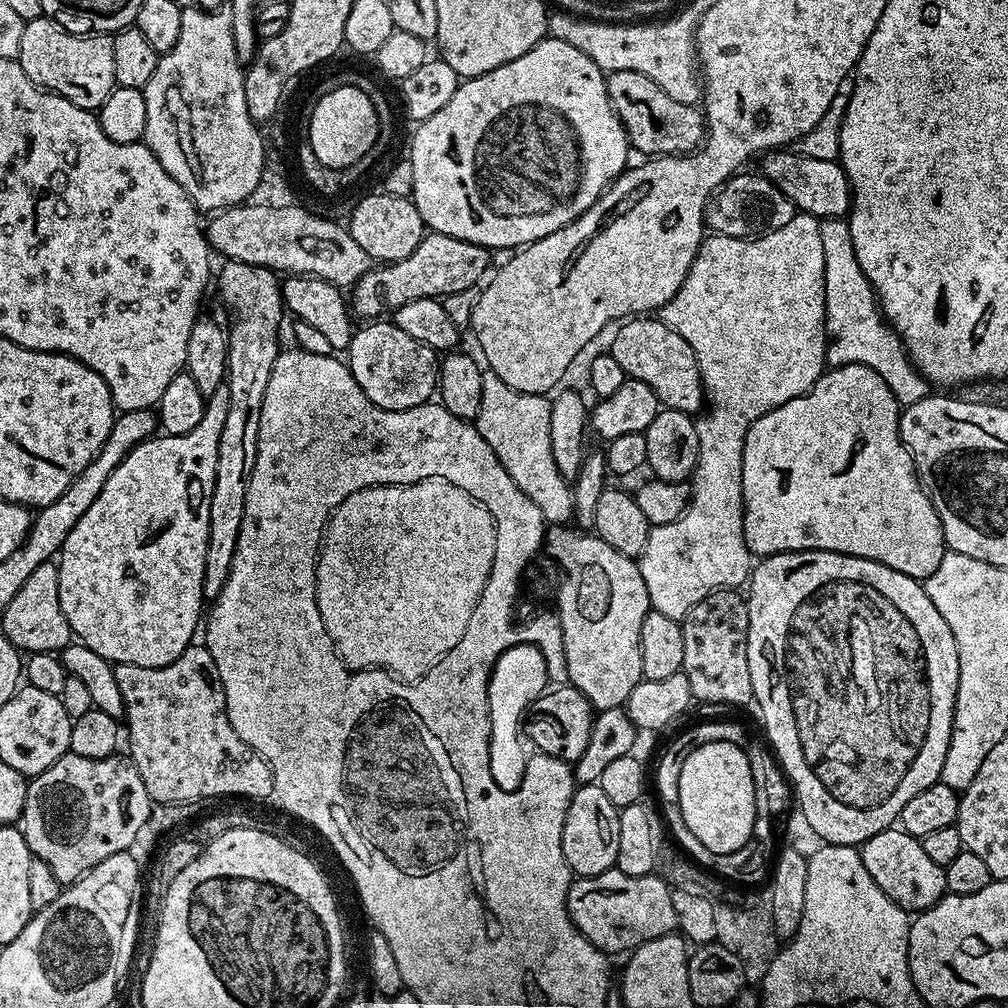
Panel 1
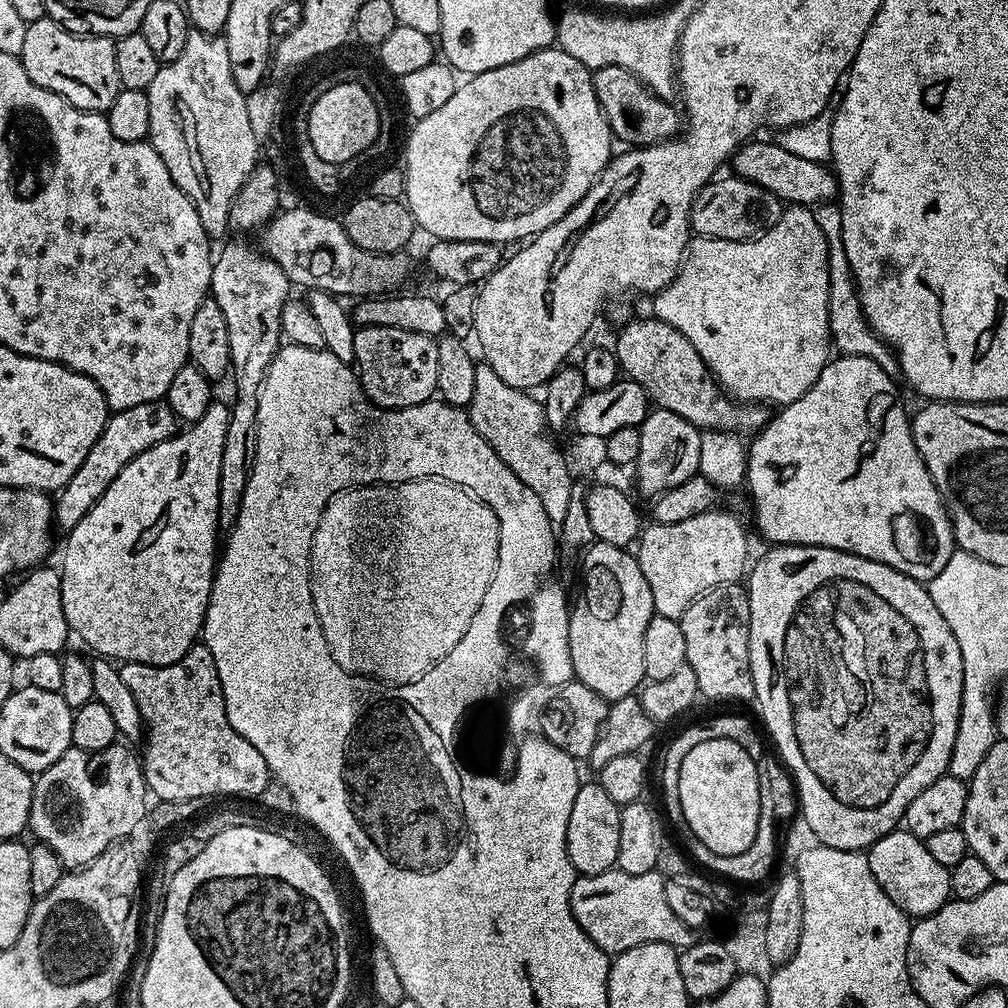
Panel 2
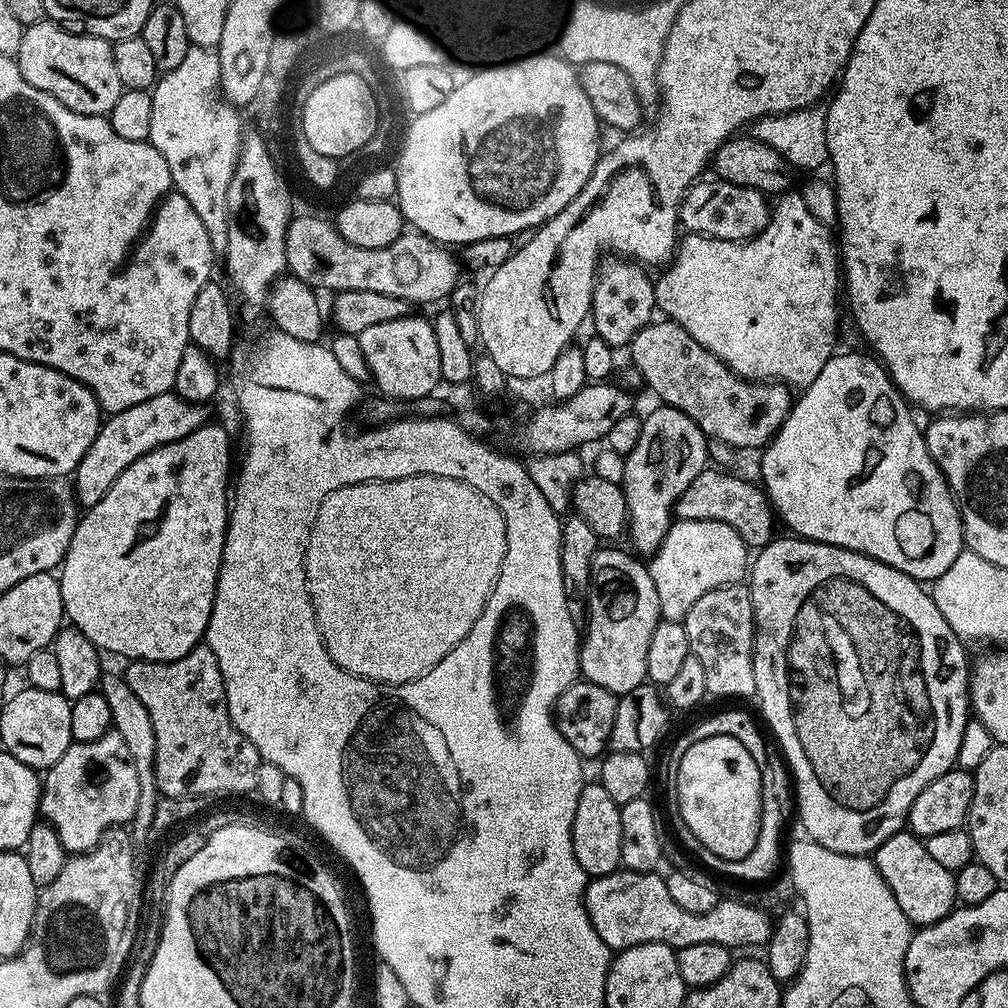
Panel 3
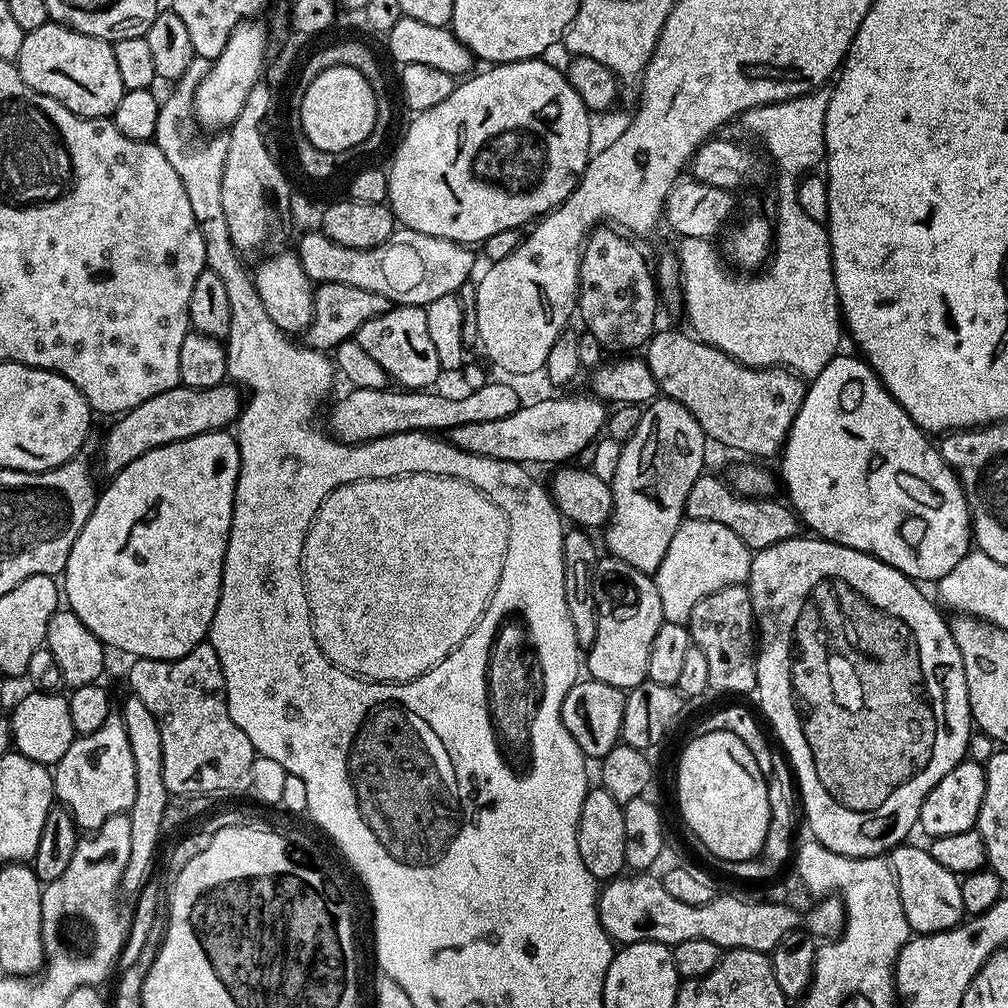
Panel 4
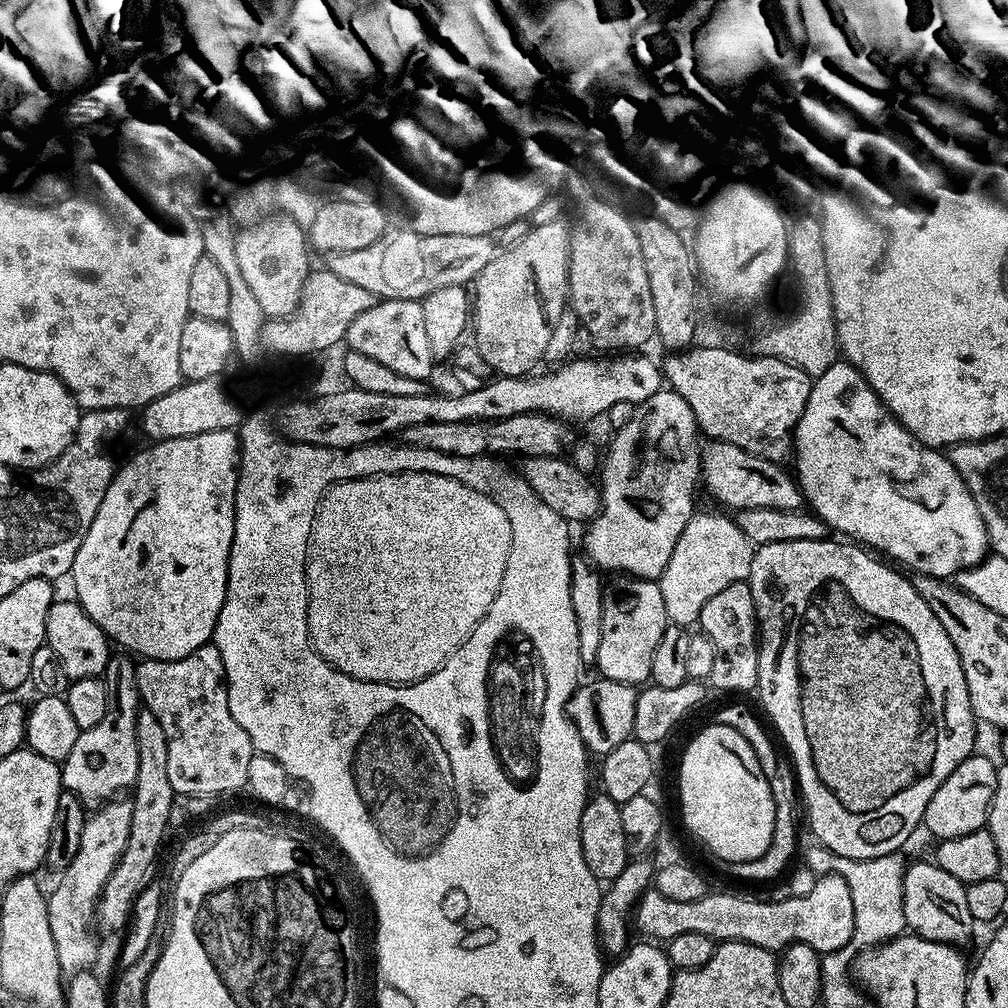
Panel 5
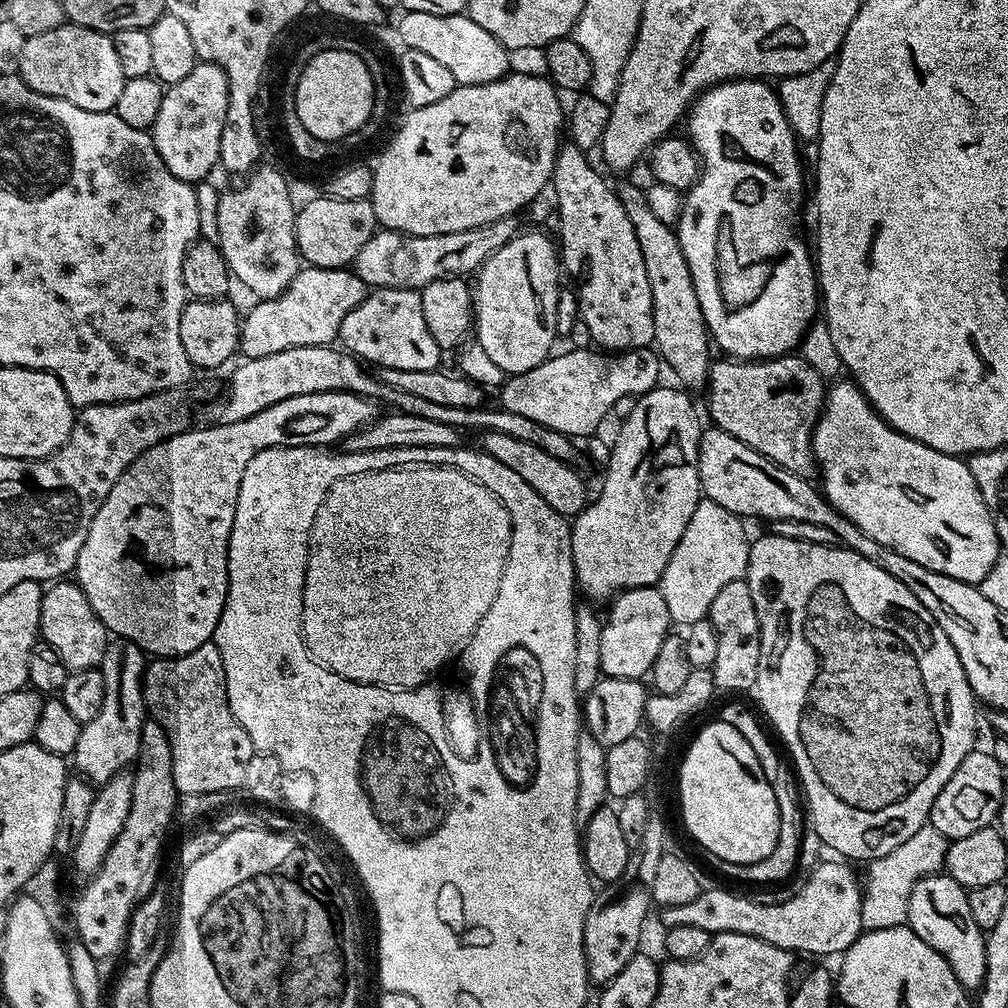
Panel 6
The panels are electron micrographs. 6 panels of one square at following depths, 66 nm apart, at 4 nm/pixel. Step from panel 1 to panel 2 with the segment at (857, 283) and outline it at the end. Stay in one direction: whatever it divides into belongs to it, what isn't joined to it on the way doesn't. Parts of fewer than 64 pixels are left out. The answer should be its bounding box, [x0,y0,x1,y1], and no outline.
[812,202,900,378]

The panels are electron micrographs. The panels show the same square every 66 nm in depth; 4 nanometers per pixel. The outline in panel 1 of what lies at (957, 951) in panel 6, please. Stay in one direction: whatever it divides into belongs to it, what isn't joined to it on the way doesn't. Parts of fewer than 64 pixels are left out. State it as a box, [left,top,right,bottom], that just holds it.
[859,826,948,914]

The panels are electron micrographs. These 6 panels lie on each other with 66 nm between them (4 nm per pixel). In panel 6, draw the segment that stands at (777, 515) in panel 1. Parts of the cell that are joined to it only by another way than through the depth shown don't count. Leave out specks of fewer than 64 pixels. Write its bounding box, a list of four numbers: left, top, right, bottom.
[812,378,1002,585]

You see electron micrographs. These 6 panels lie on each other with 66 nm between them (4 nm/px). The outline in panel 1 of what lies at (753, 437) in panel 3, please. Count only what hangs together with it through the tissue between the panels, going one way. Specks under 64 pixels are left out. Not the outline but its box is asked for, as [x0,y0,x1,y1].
[610,318,706,414]

